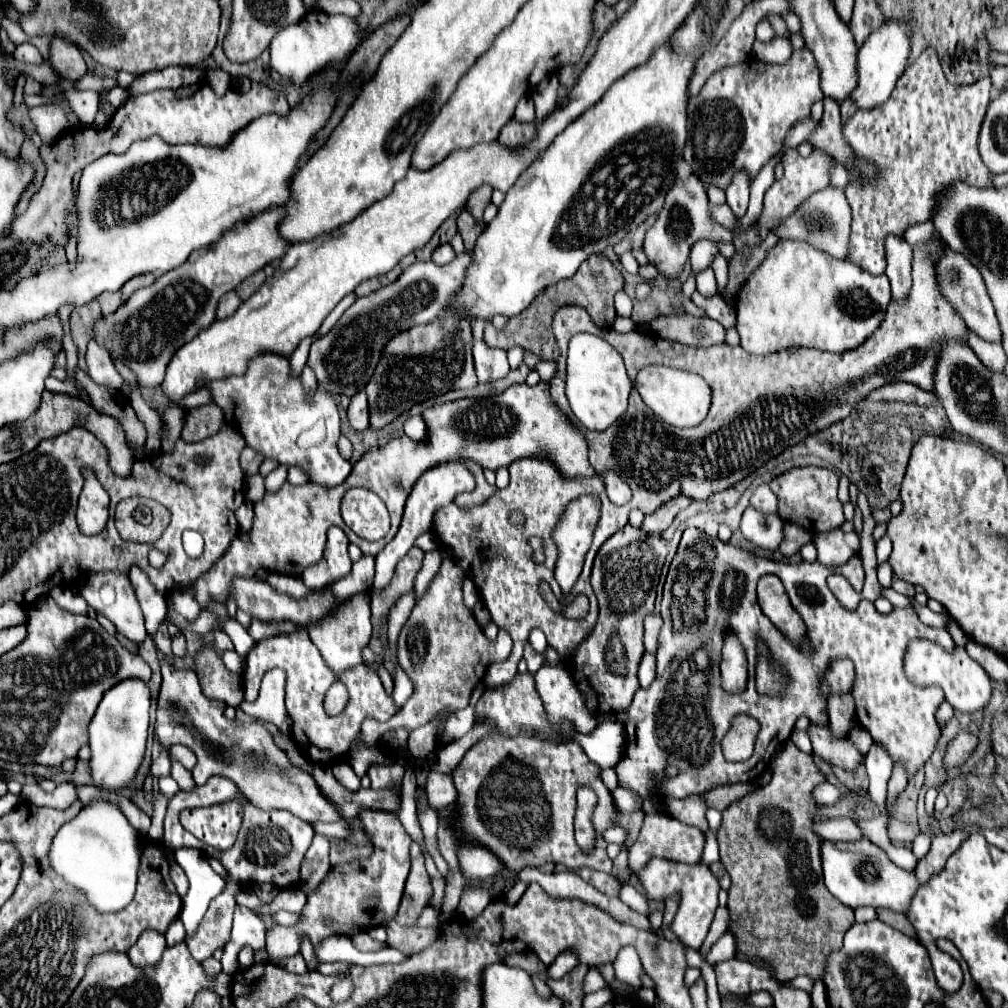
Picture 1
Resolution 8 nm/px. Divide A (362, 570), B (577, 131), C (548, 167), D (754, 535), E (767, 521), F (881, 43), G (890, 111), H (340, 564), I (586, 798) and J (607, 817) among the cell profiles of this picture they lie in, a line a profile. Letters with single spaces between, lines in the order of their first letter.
A
B C
D E
F
G
H
I
J

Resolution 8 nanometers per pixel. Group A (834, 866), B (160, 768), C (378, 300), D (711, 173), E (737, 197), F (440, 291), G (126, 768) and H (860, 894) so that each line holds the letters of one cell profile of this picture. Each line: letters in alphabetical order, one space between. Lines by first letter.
A H
B
C F
D
E
G

